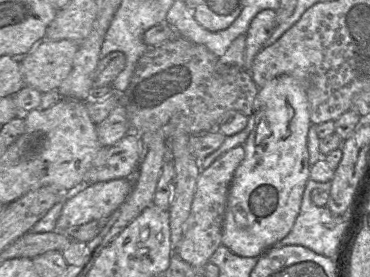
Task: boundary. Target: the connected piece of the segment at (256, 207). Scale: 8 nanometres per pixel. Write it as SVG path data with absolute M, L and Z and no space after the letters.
M280 75L267 82L254 102L255 125L243 145L245 157L237 167L228 193L222 245L240 257L260 257L291 231L299 214L306 183L310 179L308 130L311 123L306 92L292 76Z

